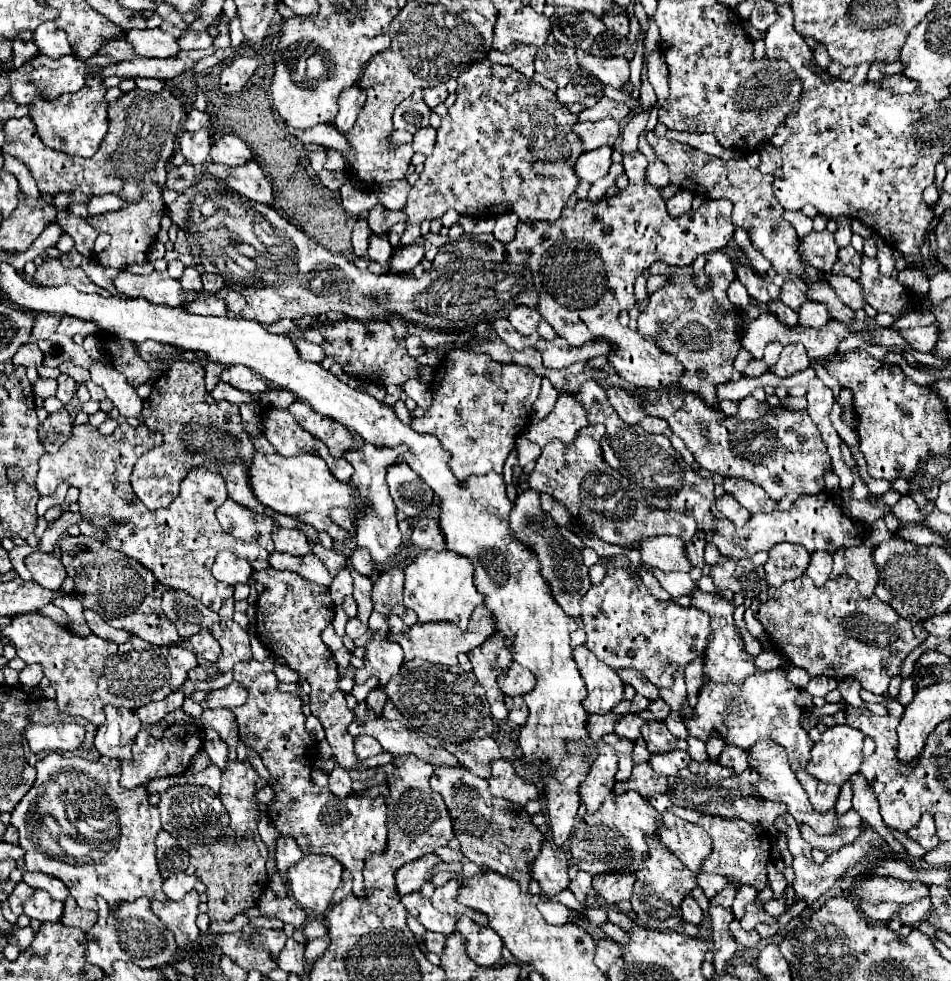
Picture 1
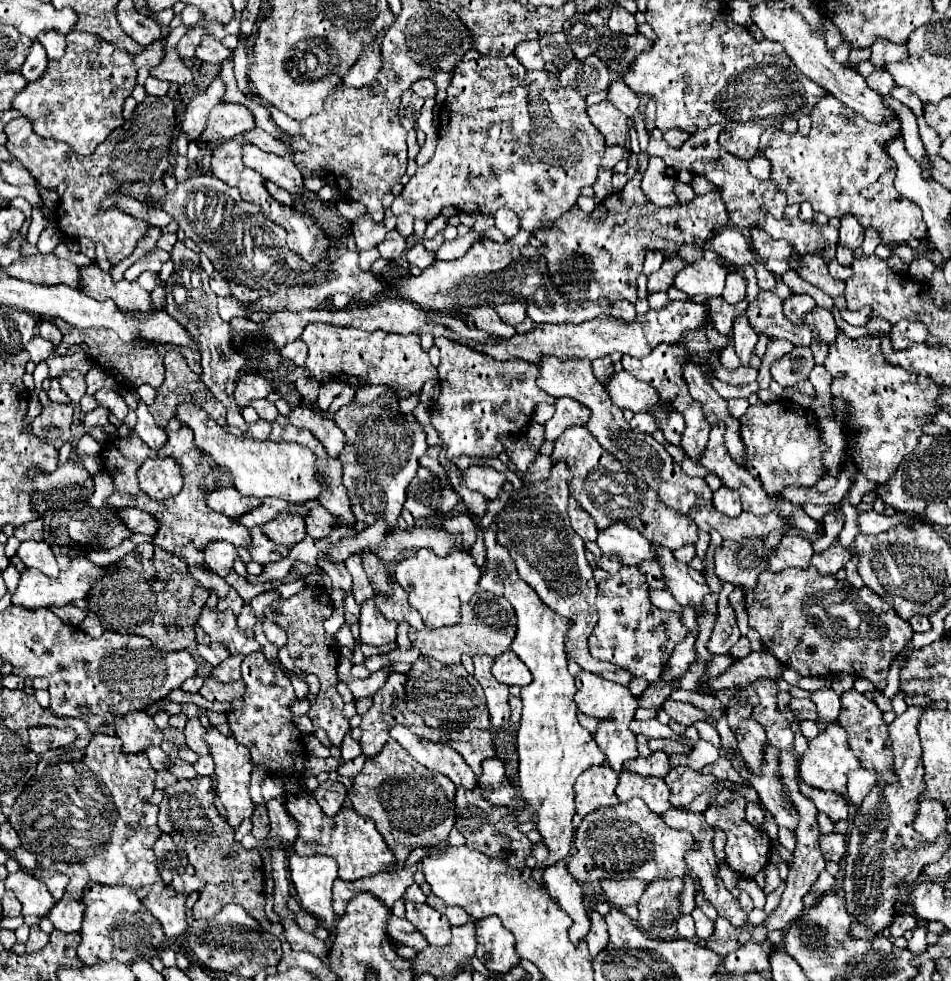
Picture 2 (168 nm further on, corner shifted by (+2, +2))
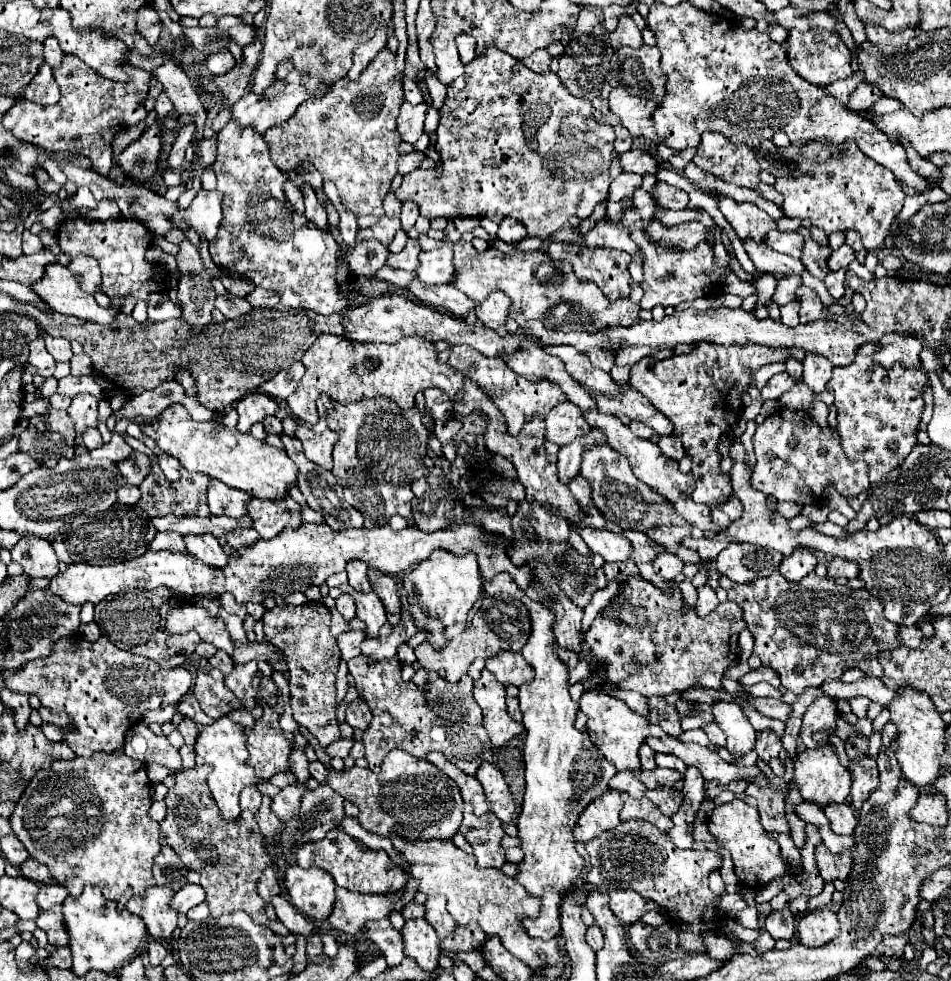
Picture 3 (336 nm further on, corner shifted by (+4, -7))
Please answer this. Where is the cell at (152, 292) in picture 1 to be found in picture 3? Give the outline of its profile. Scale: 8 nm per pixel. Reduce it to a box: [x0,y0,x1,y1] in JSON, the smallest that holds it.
[34,263,120,325]

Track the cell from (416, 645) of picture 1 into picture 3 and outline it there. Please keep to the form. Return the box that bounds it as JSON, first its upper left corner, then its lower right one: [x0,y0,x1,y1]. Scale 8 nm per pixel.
[414,595,530,683]

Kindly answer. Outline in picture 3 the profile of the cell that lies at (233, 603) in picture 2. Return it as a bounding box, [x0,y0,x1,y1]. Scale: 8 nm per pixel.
[220,593,246,619]

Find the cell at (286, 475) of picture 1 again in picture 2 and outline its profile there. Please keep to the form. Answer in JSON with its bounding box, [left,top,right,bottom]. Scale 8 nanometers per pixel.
[176,404,324,504]

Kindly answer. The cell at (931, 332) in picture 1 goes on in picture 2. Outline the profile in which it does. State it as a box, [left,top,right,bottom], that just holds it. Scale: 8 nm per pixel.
[888,322,928,350]

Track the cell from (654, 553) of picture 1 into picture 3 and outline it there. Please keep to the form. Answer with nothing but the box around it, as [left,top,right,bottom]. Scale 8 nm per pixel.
[580,529,632,563]

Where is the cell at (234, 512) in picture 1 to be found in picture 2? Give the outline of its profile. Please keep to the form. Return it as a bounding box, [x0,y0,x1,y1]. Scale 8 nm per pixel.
[206,486,262,518]

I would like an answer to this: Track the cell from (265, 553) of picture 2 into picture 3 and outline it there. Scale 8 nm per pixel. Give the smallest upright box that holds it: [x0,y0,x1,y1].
[228,529,260,549]

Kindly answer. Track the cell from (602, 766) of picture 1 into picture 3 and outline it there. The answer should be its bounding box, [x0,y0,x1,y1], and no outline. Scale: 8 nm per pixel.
[574,789,622,843]

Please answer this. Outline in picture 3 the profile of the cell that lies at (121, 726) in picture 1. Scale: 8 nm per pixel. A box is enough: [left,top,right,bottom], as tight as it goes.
[124,723,182,771]

